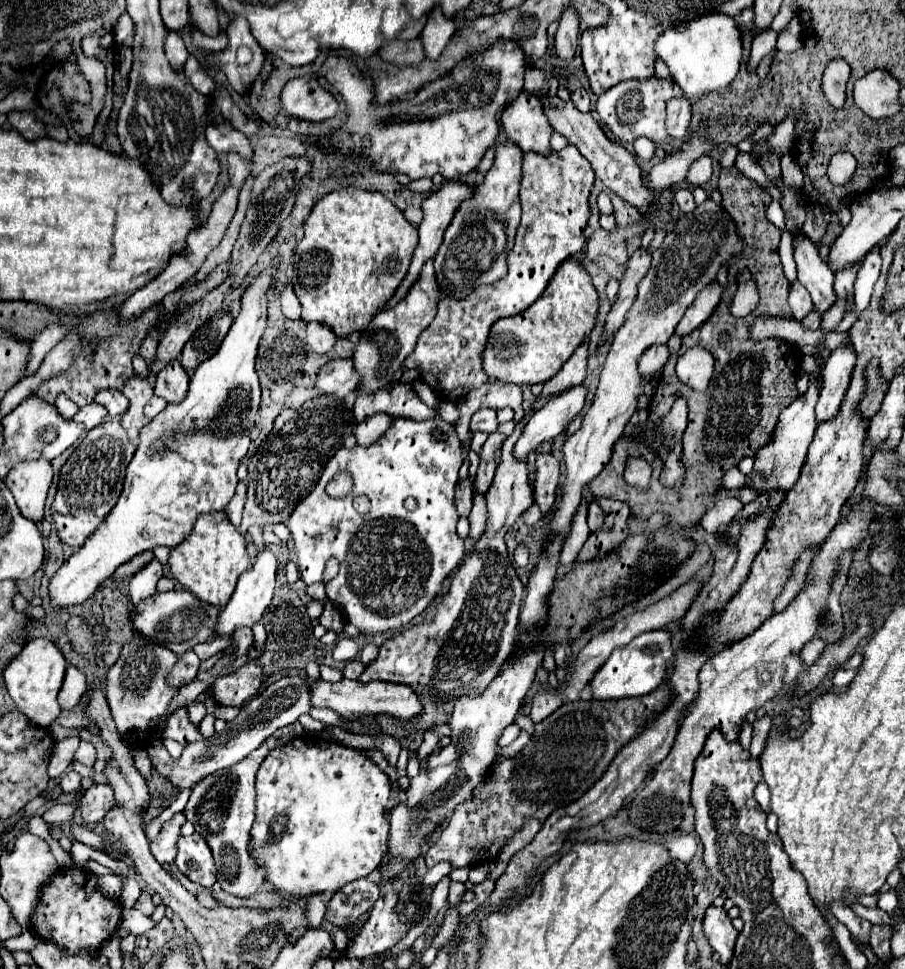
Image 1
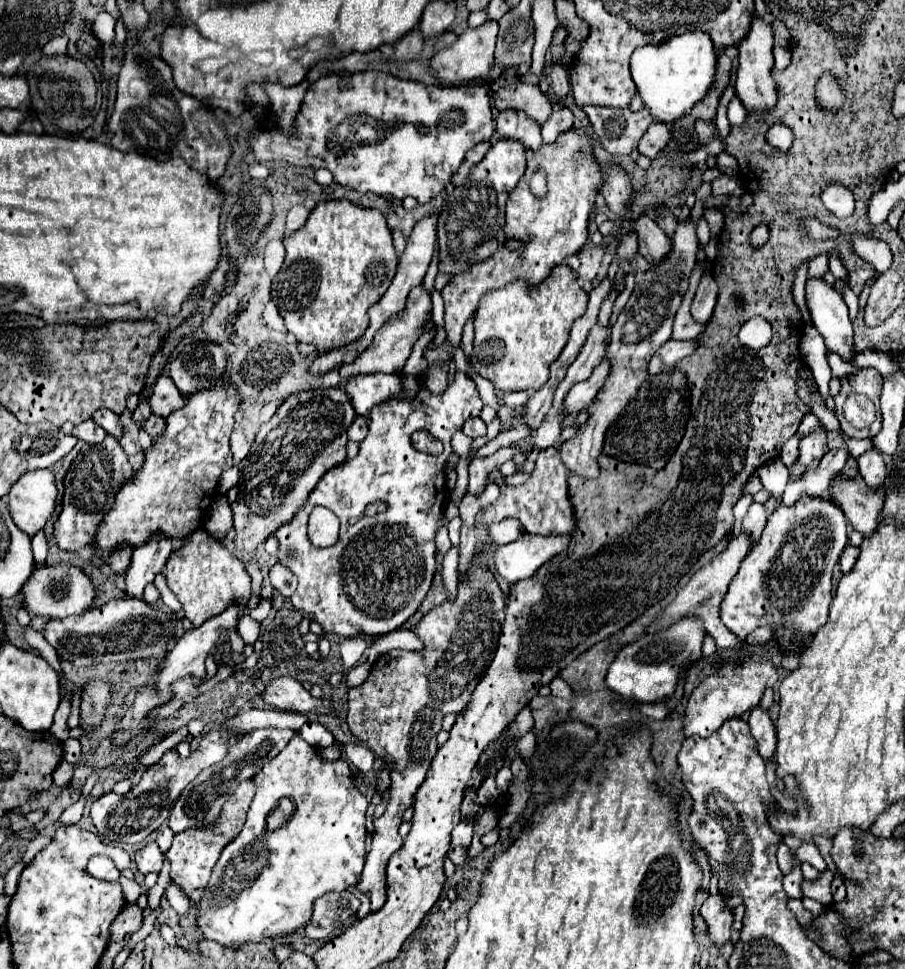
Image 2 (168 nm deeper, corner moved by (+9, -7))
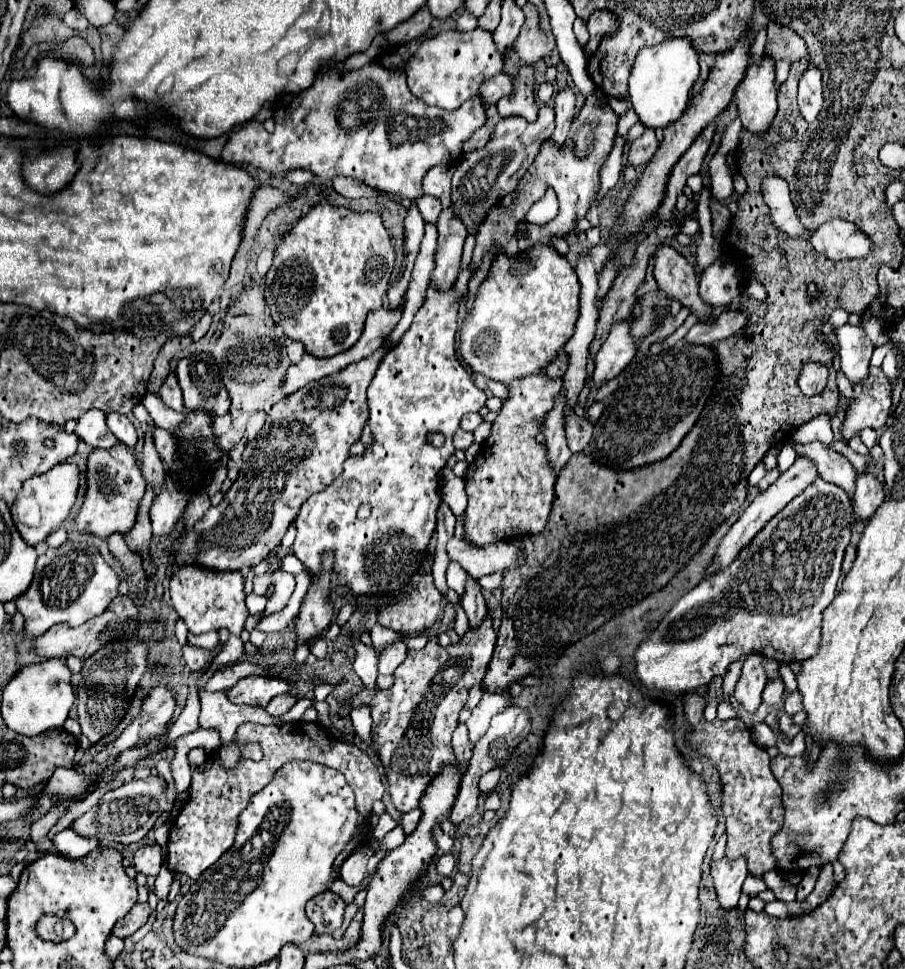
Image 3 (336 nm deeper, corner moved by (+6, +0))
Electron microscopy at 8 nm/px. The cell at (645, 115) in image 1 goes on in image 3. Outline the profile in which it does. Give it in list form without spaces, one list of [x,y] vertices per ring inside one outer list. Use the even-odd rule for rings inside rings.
[[[617,135],[615,137],[615,145],[607,157],[607,161],[603,163],[599,175],[601,175],[601,191],[597,195],[597,199],[601,199],[609,189],[613,189],[617,185],[617,181],[621,179],[621,157],[623,157],[623,147],[625,147],[627,139]]]

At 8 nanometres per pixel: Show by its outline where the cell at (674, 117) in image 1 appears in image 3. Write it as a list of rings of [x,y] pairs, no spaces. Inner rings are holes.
[[[645,129],[645,133],[631,143],[629,163],[633,163],[635,167],[643,167],[655,155],[657,147],[659,147],[659,139],[655,135],[655,129]]]

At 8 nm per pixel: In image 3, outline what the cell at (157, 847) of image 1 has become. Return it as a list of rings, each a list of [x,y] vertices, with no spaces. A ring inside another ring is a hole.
[[[157,843],[153,845],[143,845],[135,851],[135,857],[133,857],[133,867],[137,873],[145,873],[145,875],[153,875],[157,877],[159,875],[159,869],[161,869],[161,847]]]

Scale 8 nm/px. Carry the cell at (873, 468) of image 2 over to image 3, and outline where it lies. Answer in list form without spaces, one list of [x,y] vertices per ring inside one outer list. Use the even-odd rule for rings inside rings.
[[[861,473],[857,477],[857,489],[855,489],[855,501],[853,501],[855,515],[867,521],[877,511],[883,499],[885,499],[885,491],[881,481],[873,473]]]

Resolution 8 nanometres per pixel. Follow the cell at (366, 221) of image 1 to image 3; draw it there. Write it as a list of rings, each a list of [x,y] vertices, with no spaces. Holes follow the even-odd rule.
[[[319,203],[315,207],[311,207],[311,211],[307,215],[303,215],[297,225],[293,229],[289,229],[283,239],[279,241],[277,249],[275,249],[275,259],[273,259],[273,265],[271,269],[267,271],[265,275],[265,301],[271,309],[271,317],[275,323],[279,323],[283,327],[283,333],[291,339],[297,339],[305,345],[305,349],[315,355],[315,357],[333,357],[337,353],[343,353],[347,349],[351,349],[357,339],[361,337],[363,333],[363,325],[365,325],[365,317],[371,309],[379,309],[383,305],[383,299],[387,295],[387,287],[389,287],[389,279],[391,279],[391,273],[393,273],[393,267],[395,267],[395,249],[393,249],[393,243],[391,243],[391,237],[383,225],[383,219],[379,213],[373,213],[373,211],[365,211],[365,213],[357,213],[357,211],[351,211],[347,207],[335,207],[335,205],[329,205],[329,203]]]

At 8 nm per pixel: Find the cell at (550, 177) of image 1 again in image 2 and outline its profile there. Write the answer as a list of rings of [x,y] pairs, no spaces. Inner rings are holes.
[[[572,128],[568,132],[562,132],[554,144],[542,144],[540,150],[528,150],[526,156],[528,156],[528,168],[526,174],[520,178],[518,186],[508,196],[506,226],[504,226],[504,236],[520,238],[524,246],[518,252],[500,246],[500,250],[492,254],[492,258],[472,264],[466,272],[458,272],[450,280],[450,284],[442,290],[442,298],[446,304],[444,320],[446,320],[448,340],[440,348],[426,352],[426,360],[430,366],[448,366],[452,362],[450,352],[454,350],[454,346],[460,344],[462,328],[466,320],[474,316],[482,294],[486,294],[490,288],[502,288],[514,280],[524,280],[532,286],[540,284],[542,280],[548,278],[554,266],[562,264],[566,256],[576,254],[588,240],[588,218],[594,208],[594,200],[598,196],[598,188],[602,182],[602,172],[594,156],[592,138],[586,132]],[[538,166],[546,172],[548,178],[548,194],[542,200],[534,198],[534,194],[528,188],[530,176]]]

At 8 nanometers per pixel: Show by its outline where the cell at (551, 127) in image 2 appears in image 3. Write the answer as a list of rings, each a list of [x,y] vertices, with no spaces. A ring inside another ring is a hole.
[[[541,105],[539,119],[535,123],[527,123],[525,119],[501,119],[491,135],[491,141],[477,151],[465,153],[453,175],[453,191],[451,191],[451,207],[455,215],[467,225],[469,235],[475,227],[485,219],[485,215],[511,191],[515,191],[519,179],[533,163],[539,143],[551,137],[555,131],[555,111],[551,105]]]

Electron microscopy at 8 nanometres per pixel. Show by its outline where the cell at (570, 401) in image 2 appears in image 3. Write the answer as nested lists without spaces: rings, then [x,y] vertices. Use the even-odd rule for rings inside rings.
[[[629,321],[615,323],[607,341],[601,345],[595,357],[593,383],[595,387],[603,387],[607,381],[615,379],[635,357],[637,345],[629,335]]]

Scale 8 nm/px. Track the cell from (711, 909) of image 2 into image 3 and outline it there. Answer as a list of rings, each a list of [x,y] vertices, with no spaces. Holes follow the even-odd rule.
[[[723,857],[721,861],[713,861],[711,877],[721,909],[735,909],[739,903],[741,885],[747,877],[747,863],[743,863],[743,859],[727,861],[727,857]]]

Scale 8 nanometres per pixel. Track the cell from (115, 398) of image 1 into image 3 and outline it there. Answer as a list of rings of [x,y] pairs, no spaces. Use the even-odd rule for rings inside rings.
[[[107,413],[107,425],[109,425],[109,429],[117,435],[119,441],[127,443],[129,447],[135,447],[135,443],[137,443],[137,433],[135,433],[133,423],[131,423],[125,415]]]

